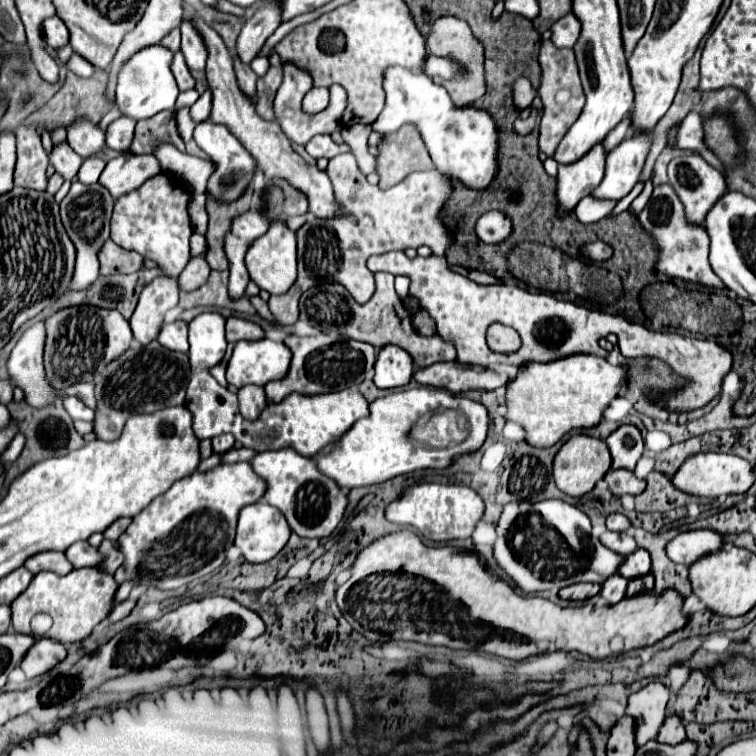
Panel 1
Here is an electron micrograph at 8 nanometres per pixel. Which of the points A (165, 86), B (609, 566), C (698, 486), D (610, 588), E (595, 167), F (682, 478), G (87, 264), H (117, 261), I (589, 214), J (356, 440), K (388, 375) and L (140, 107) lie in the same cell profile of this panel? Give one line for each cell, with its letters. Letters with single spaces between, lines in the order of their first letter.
A L
B
C F
D
E
G
H
I
J
K

